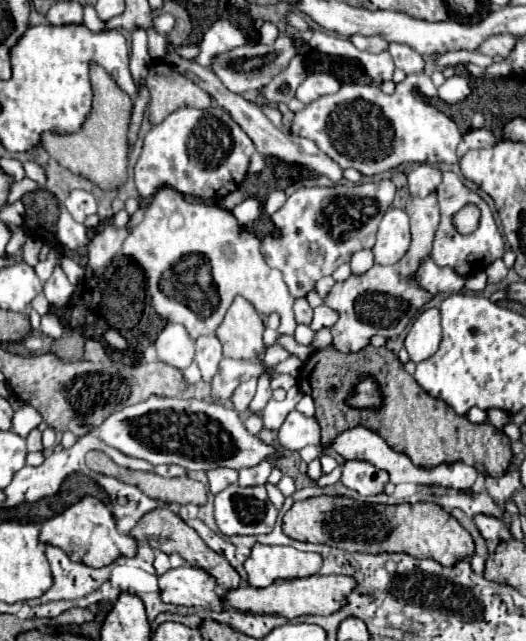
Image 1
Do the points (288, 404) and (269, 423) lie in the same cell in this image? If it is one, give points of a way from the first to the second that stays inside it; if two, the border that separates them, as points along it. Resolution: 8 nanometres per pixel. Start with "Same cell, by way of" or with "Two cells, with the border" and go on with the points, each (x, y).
Same cell, by way of (275, 411)

